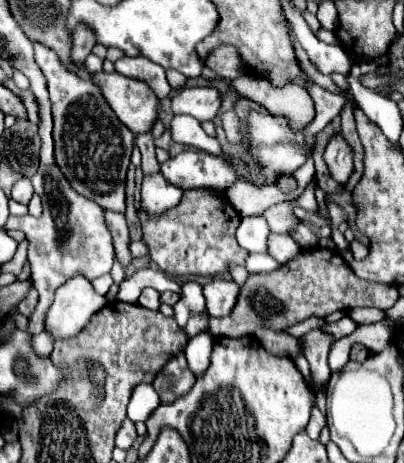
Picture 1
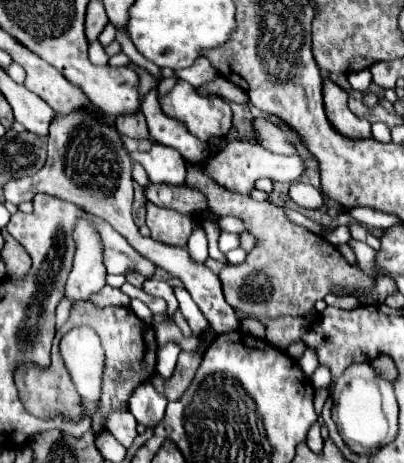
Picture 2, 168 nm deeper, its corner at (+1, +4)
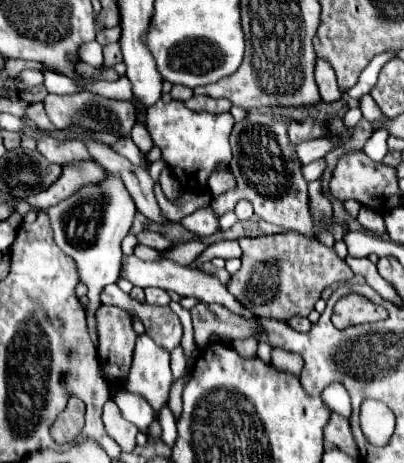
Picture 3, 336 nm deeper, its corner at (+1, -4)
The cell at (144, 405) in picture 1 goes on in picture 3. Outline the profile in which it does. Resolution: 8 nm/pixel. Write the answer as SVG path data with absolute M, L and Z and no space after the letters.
M111 390L111 400L119 406L121 414L133 422L141 432L147 432L151 420L153 420L153 408L143 402L139 396L131 396L125 390Z

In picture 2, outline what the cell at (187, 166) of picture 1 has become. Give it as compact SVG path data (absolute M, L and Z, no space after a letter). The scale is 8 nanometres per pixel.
M237 140L237 142L229 142L227 148L215 152L213 160L211 158L205 160L201 164L201 170L209 178L213 178L219 186L243 196L251 196L251 190L255 188L255 182L259 178L269 178L273 182L295 182L303 172L303 162L299 156L279 156L265 150L261 144Z

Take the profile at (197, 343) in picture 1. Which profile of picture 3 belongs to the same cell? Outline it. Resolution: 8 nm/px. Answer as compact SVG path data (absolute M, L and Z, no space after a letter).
M145 288L147 304L157 304L157 306L167 306L169 304L169 294L159 288Z

